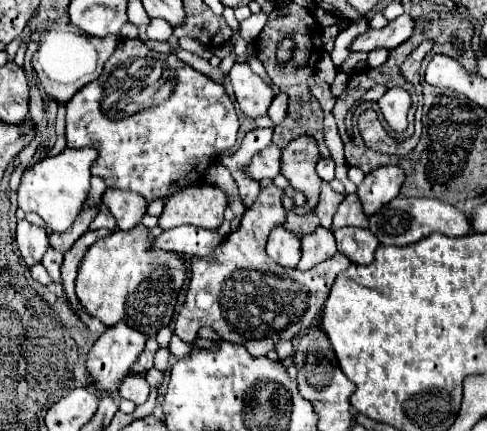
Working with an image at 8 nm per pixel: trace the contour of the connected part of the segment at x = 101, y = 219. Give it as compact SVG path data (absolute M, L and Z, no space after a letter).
M104 203L98 205L98 213L96 213L94 221L90 223L90 229L92 229L92 231L102 229L102 227L106 227L106 229L110 229L110 231L114 231L114 227L116 227L116 221L112 219L112 215L110 215L108 207L104 207Z

